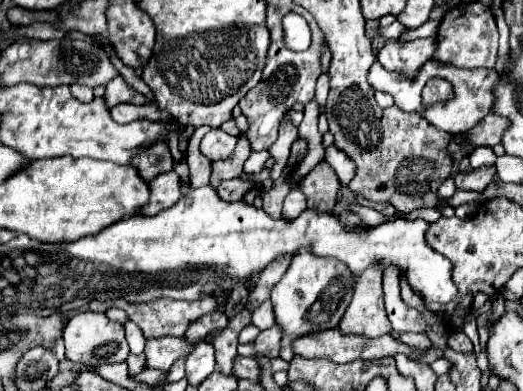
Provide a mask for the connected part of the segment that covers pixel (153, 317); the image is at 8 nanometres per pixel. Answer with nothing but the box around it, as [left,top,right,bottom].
[90,295,216,339]

